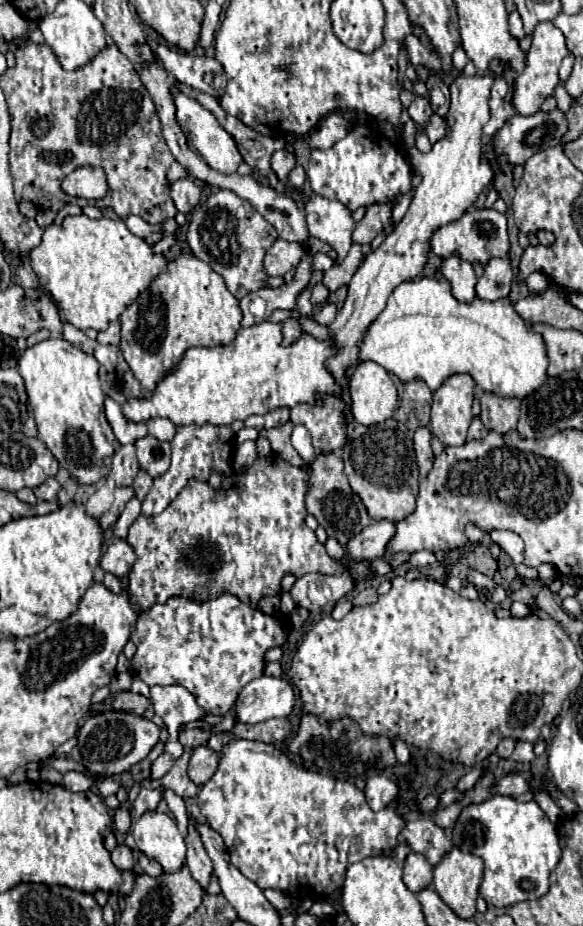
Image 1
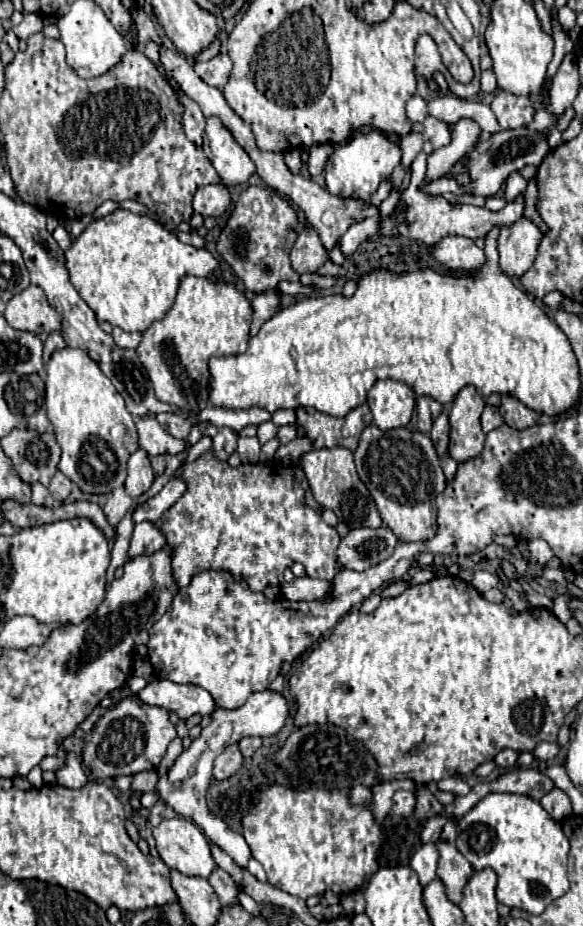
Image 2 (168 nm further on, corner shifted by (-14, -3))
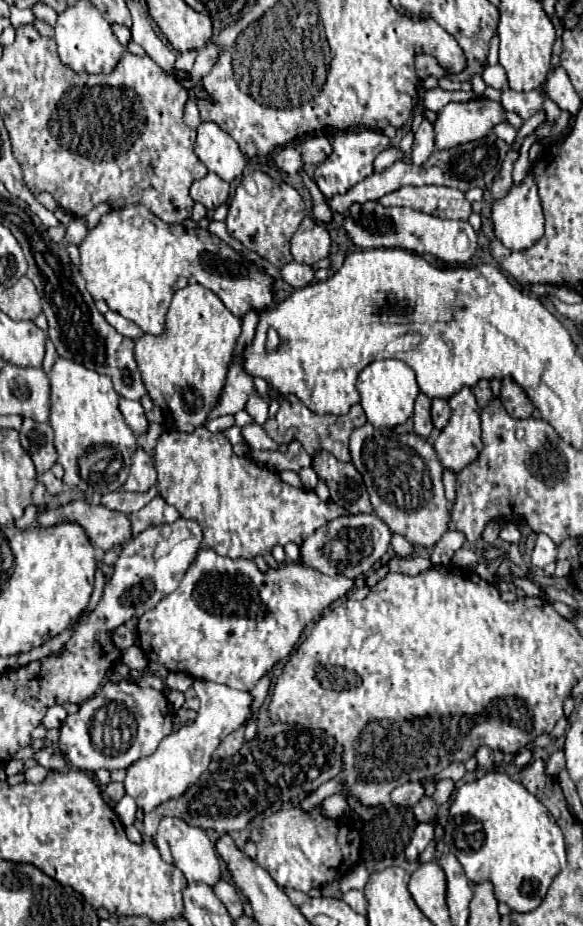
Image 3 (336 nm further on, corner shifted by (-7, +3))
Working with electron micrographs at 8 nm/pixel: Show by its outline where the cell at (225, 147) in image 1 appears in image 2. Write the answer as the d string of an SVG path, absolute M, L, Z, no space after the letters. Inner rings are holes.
M210 116L206 120L206 128L208 144L204 142L204 152L222 178L222 184L236 186L246 182L256 172L250 156L242 150L242 146L238 146L238 142L234 142L234 136L230 134L230 130L226 130L226 126L222 126L220 118Z

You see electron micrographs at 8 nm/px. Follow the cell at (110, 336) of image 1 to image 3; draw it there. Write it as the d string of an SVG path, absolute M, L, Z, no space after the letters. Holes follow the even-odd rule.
M109 310L109 312L105 314L105 318L107 318L107 322L109 322L119 334L123 334L123 336L127 336L127 338L139 338L139 336L141 336L141 328L139 328L135 322L123 318L121 314Z

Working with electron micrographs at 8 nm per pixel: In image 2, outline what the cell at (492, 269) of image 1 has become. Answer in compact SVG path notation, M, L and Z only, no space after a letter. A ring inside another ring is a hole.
M520 218L514 226L502 228L498 236L500 270L510 278L520 278L530 270L542 232L528 218Z

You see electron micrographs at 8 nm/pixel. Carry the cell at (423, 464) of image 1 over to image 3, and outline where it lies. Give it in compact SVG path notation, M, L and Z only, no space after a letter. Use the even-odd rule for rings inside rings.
M433 398L433 408L431 408L431 416L433 416L433 424L437 430L441 430L449 418L451 418L451 408L447 398Z

